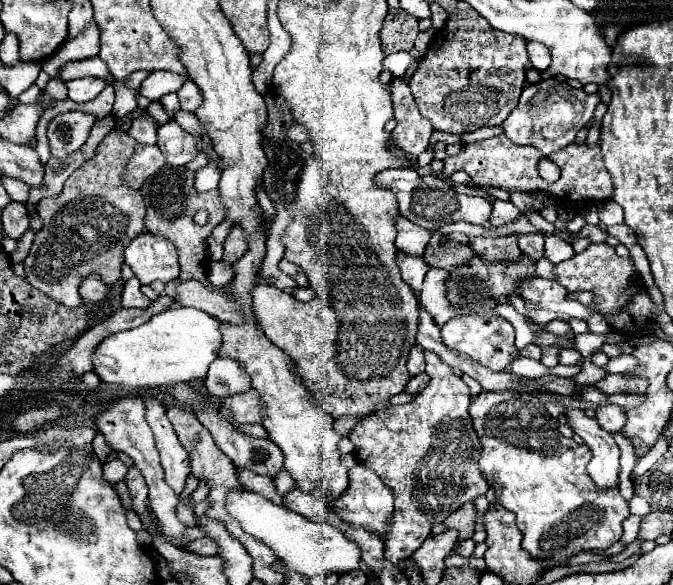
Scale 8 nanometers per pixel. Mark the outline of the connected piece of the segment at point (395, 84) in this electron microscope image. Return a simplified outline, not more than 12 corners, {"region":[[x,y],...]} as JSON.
{"region":[[393,77],[391,99],[412,98],[409,85]]}

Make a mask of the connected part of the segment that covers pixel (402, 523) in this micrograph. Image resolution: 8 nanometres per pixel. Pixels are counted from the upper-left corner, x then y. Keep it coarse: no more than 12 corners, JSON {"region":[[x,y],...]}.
{"region":[[430,384],[362,418],[358,460],[394,494],[384,558],[488,492],[470,390]]}

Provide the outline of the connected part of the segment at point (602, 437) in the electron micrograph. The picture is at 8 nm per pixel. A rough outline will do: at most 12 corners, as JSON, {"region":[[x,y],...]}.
{"region":[[582,410],[568,426],[592,450],[586,472],[598,488],[618,488],[620,448]]}

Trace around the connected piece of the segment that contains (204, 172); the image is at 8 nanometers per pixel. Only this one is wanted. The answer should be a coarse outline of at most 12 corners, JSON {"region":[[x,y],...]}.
{"region":[[208,162],[196,170],[196,192],[208,192],[218,186],[218,164]]}

